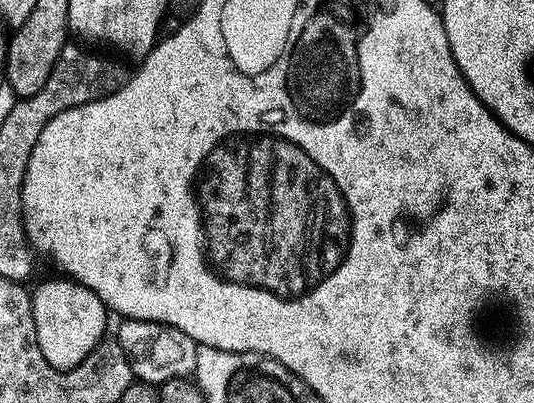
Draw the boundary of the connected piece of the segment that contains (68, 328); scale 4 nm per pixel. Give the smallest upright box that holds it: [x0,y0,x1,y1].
[31,279,109,369]

